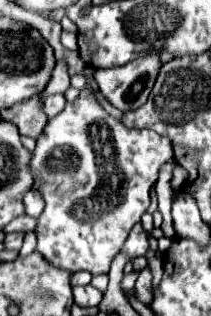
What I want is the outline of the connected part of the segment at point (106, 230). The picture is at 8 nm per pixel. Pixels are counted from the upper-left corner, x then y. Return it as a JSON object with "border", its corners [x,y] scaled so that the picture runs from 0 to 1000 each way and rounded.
{"border":[[[436,209],[398,215],[417,272],[351,323],[313,329],[313,342],[265,373],[227,380],[218,405],[171,443],[171,468],[152,481],[133,532],[161,563],[152,595],[190,608],[218,639],[209,671],[190,677],[180,709],[161,722],[180,759],[171,791],[265,848],[322,861],[408,854],[436,873],[464,873],[521,854],[521,829],[588,778],[607,734],[645,703],[664,703],[673,677],[701,665],[711,595],[749,570],[749,538],[825,494],[825,481],[806,437],[758,430],[730,411],[597,405],[569,380],[531,373],[455,310],[464,266],[436,247],[445,228],[455,215]]]}

